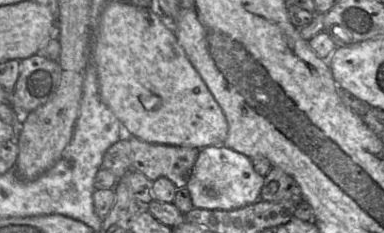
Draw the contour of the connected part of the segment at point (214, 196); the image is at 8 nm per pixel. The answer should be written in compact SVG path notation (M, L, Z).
M224 145L199 149L186 189L194 208L207 210L234 210L260 200L264 177L257 174L252 160Z

